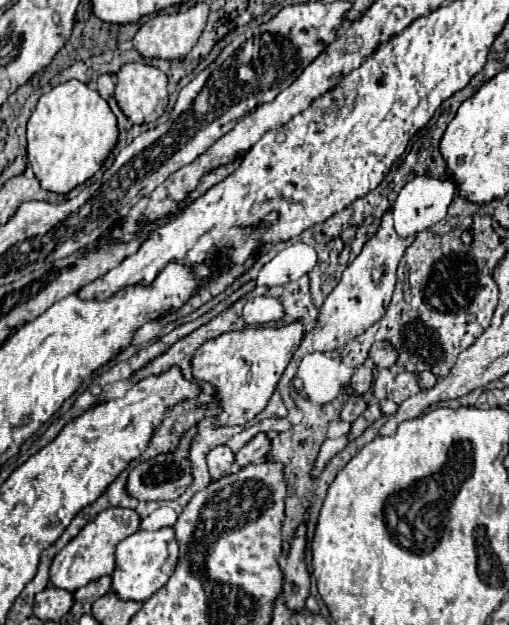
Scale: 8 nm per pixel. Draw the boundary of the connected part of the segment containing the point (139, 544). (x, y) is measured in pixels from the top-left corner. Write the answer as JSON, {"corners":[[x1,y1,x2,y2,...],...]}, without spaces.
{"corners":[[159,528,159,530,139,530,127,538,123,538,117,544,117,564,115,564,115,572,113,572,113,592,121,598,121,600,135,600,135,602,145,602,147,598,151,598,159,588,163,588,169,580,169,576,175,570,177,564,177,542,175,542,175,534,173,528]]}

